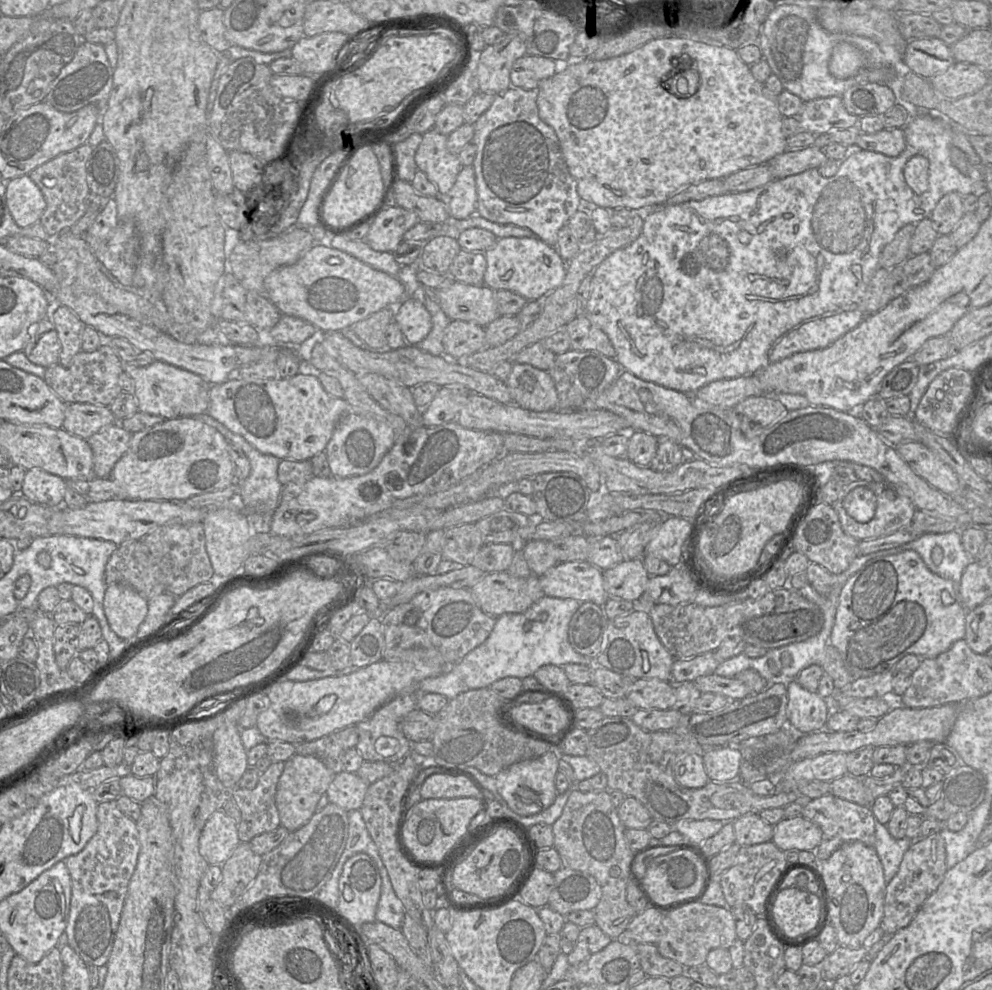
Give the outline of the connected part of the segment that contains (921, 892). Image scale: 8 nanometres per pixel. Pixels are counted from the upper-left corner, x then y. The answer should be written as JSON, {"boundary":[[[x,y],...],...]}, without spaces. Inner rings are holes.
{"boundary":[[[940,833],[913,841],[905,852],[899,869],[886,885],[884,916],[880,924],[883,938],[907,927],[925,901],[938,889],[947,872],[945,842]]]}

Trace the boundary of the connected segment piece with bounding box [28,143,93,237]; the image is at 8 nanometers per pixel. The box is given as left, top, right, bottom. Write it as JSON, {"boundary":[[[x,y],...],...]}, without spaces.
{"boundary":[[[88,143],[63,153],[36,167],[28,175],[41,190],[46,208],[40,223],[50,237],[58,236],[62,231],[73,226],[87,211],[84,200],[90,193],[87,184],[87,161],[93,147]]]}

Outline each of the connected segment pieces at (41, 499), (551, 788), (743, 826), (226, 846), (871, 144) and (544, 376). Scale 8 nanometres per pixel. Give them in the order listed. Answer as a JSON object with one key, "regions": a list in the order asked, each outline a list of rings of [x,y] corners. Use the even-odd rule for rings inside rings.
{"regions":[[[[41,468],[26,471],[21,494],[29,501],[49,507],[63,505],[67,481]]],[[[550,749],[541,756],[516,762],[495,775],[497,792],[515,813],[529,816],[547,809],[558,792],[555,776],[559,770],[560,754]]],[[[748,813],[733,821],[735,842],[751,846],[772,841],[774,826],[764,821],[759,814]]],[[[222,809],[206,821],[199,837],[199,853],[209,865],[222,865],[240,843],[238,824]]],[[[903,128],[883,129],[874,134],[860,133],[856,140],[857,148],[897,157],[906,147]]],[[[513,363],[505,383],[513,403],[519,407],[535,412],[557,409],[556,386],[548,371],[529,364]]]]}

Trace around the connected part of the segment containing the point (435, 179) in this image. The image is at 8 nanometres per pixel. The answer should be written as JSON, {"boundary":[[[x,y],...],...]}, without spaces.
{"boundary":[[[430,129],[422,135],[422,141],[415,153],[417,169],[424,172],[438,189],[438,195],[447,194],[454,185],[456,178],[462,168],[458,154],[453,154],[446,147],[447,136]]]}

